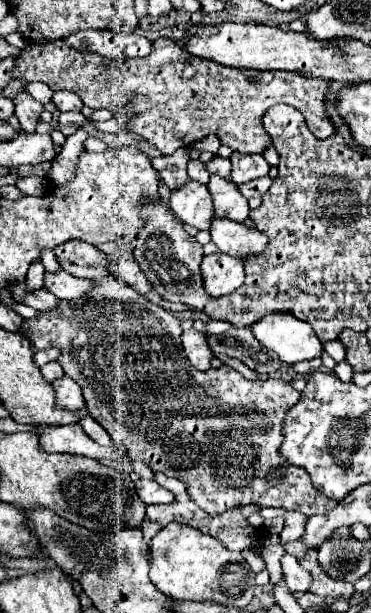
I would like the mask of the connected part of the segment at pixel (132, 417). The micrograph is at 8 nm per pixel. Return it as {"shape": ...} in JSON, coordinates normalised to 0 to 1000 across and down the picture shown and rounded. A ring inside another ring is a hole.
{"shape":[[[307,447],[270,457],[232,486],[210,493],[162,493],[156,509],[65,522],[59,535],[59,545],[97,571],[135,564],[167,571],[156,591],[173,610],[216,626],[243,679],[280,695],[302,718],[340,728],[356,750],[377,750],[415,770],[491,783],[507,809],[550,835],[598,838],[604,832],[658,822],[690,822],[803,832],[841,842],[879,838],[911,822],[841,793],[825,767],[782,760],[749,744],[765,675],[803,656],[809,639],[765,620],[663,620],[609,594],[555,607],[518,600],[485,558],[458,548],[458,509],[377,483]]]}

